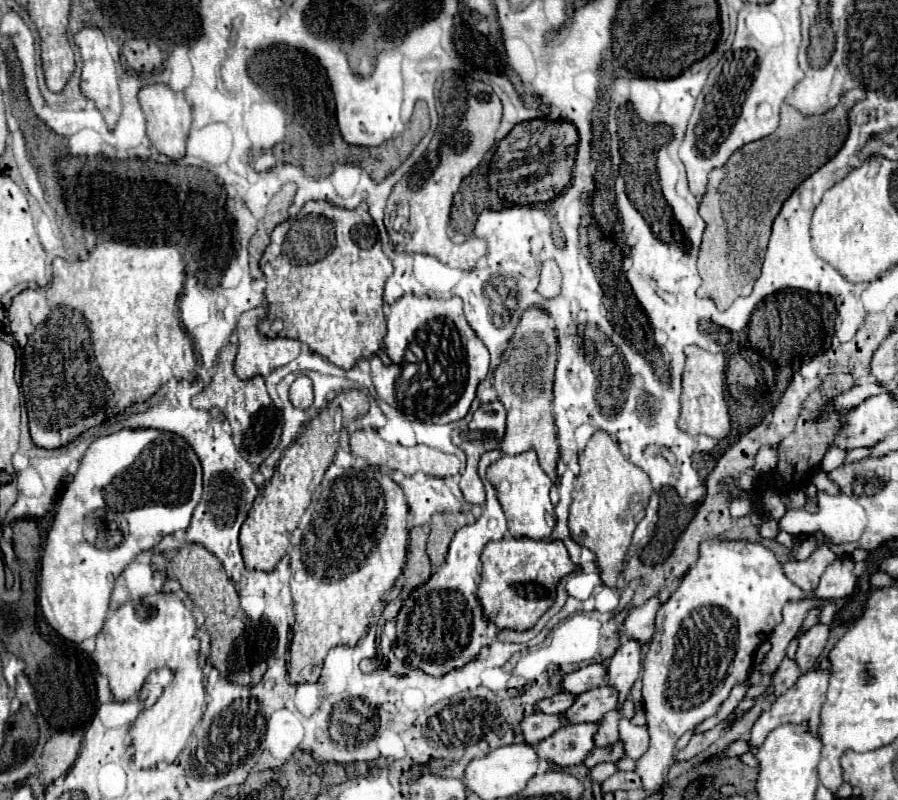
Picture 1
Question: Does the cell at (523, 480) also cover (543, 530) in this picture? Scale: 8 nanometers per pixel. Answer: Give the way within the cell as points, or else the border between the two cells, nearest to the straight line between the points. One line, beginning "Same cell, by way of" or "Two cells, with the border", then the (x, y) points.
Same cell, by way of (529, 505)

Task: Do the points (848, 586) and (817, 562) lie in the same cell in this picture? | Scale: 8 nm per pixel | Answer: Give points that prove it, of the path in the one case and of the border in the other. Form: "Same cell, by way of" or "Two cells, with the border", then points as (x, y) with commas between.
Two cells, with the border (810, 593), (818, 588), (821, 576), (824, 574), (826, 567), (828, 567), (828, 565), (831, 565), (837, 558)

